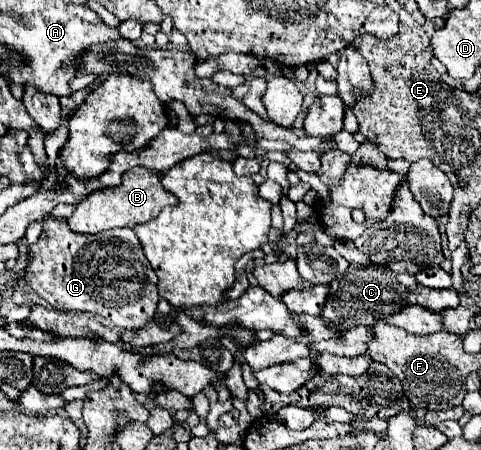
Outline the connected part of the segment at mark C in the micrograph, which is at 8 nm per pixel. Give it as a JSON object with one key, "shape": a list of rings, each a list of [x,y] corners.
{"shape":[[[350,265],[344,275],[338,275],[330,283],[330,295],[328,303],[324,307],[322,319],[328,319],[332,323],[344,323],[344,331],[354,329],[356,325],[372,325],[378,319],[384,319],[390,313],[400,311],[404,305],[418,303],[428,307],[430,311],[442,311],[448,307],[460,305],[460,293],[454,289],[428,289],[420,287],[412,275],[394,275],[394,271],[388,271],[388,267],[380,265]]]}

